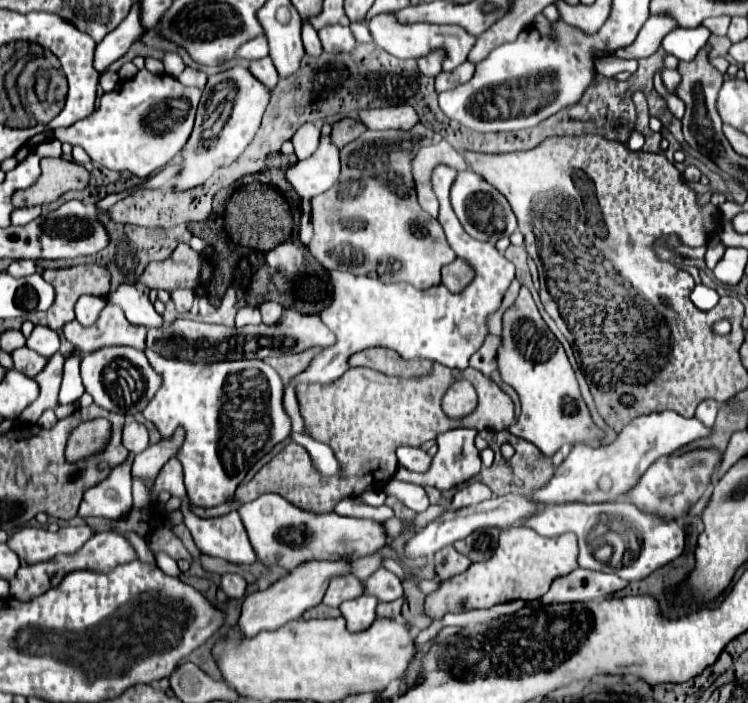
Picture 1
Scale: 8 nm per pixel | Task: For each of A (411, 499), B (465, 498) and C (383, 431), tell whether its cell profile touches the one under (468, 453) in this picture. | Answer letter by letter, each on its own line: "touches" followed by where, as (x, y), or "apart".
A: touches (408, 482)
B: touches (464, 483)
C: touches (457, 427)

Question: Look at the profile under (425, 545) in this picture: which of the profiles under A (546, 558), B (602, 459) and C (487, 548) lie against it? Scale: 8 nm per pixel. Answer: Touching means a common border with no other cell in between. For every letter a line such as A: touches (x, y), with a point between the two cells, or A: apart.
A: touches (509, 527)
B: touches (531, 502)
C: touches (476, 530)

